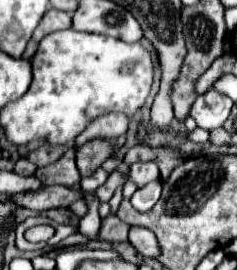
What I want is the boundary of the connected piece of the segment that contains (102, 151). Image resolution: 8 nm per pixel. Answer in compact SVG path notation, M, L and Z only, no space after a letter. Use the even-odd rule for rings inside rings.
M95 138L85 142L83 146L77 146L75 160L77 160L79 172L89 176L113 154L113 150L115 150L115 140L103 140L103 138Z

